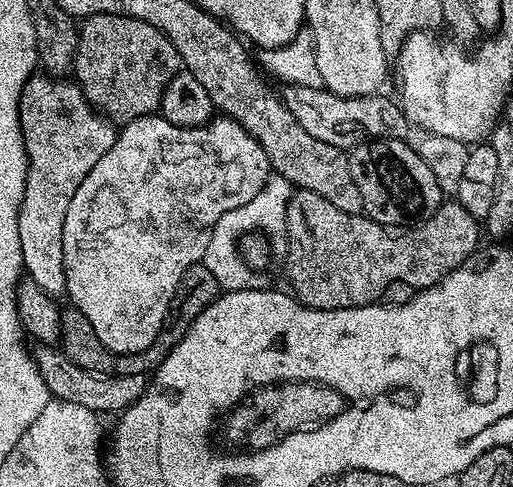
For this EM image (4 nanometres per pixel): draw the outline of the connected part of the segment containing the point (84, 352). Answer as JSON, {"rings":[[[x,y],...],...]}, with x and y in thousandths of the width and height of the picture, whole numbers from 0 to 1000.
{"rings":[[[394,542],[363,550],[363,559],[343,593],[335,630],[327,634],[327,659],[322,661],[318,678],[300,698],[300,706],[292,706],[292,715],[285,715],[267,727],[220,727],[216,723],[187,727],[191,704],[179,667],[173,661],[160,659],[154,637],[146,632],[119,634],[115,717],[138,743],[152,747],[152,756],[168,756],[175,766],[189,772],[207,768],[234,768],[238,772],[287,770],[290,764],[302,762],[318,735],[347,706],[347,698],[355,698],[355,690],[370,674],[370,665],[421,614],[431,595],[429,583],[421,579],[409,554]]]}

